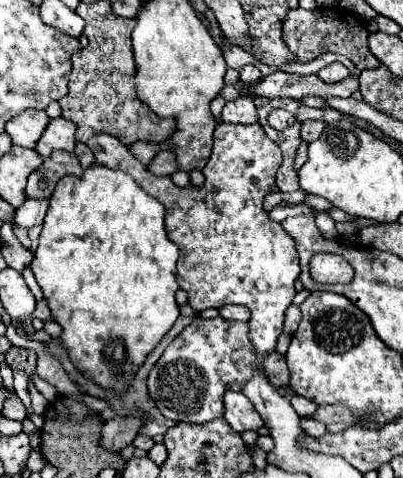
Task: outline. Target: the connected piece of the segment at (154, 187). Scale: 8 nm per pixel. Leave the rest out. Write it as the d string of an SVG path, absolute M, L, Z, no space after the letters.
M217 124L213 134L211 158L203 168L205 184L201 188L179 188L169 176L155 176L143 168L143 164L111 134L93 134L87 140L89 150L95 154L97 162L109 168L121 168L131 174L147 194L157 198L165 206L165 226L169 238L181 248L181 258L177 262L177 282L189 296L189 306L195 312L205 308L219 308L223 304L243 304L251 310L249 338L257 356L267 356L275 352L277 338L283 328L285 310L295 296L295 280L299 278L299 258L295 252L295 242L287 236L279 222L273 222L263 210L263 198L275 182L275 172L281 166L281 150L275 142L267 138L259 124Z

